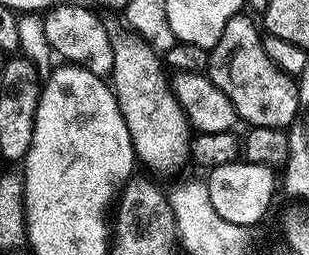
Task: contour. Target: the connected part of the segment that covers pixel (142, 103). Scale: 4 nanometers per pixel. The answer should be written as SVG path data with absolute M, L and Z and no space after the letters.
M127 33L124 39L114 40L114 55L109 83L113 88L121 115L128 125L136 158L143 164L152 163L167 171L175 165L175 155L186 156L193 138L167 77L163 77L165 63L143 39Z

